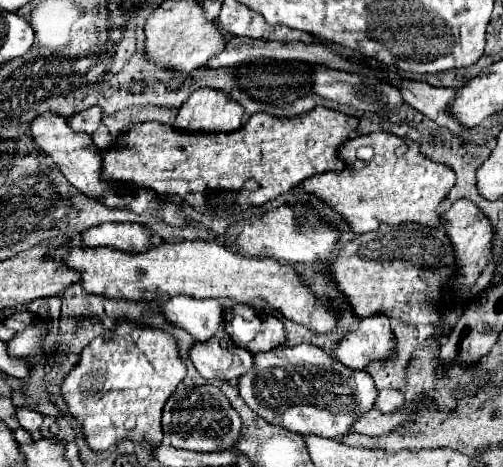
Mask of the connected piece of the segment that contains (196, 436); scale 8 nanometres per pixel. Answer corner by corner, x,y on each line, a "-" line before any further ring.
213,385
179,387
163,409
163,433
165,441
177,449
189,451
225,451
241,441
241,417
229,405
221,389

